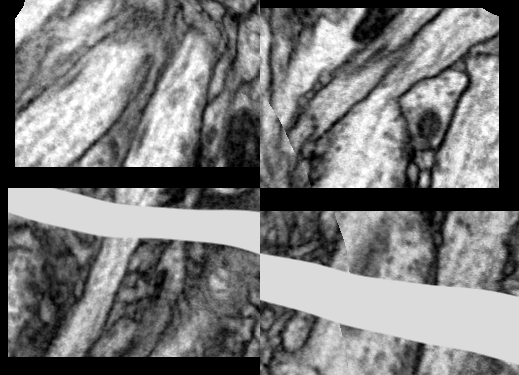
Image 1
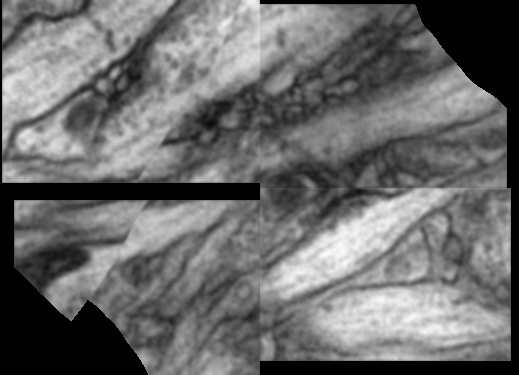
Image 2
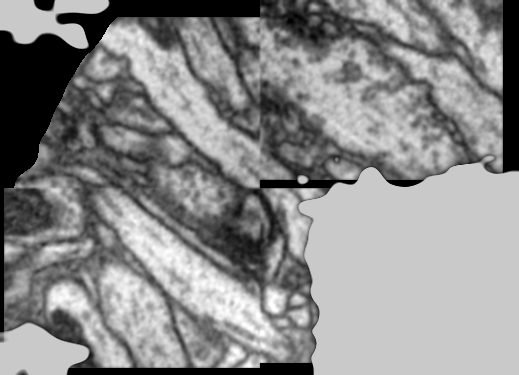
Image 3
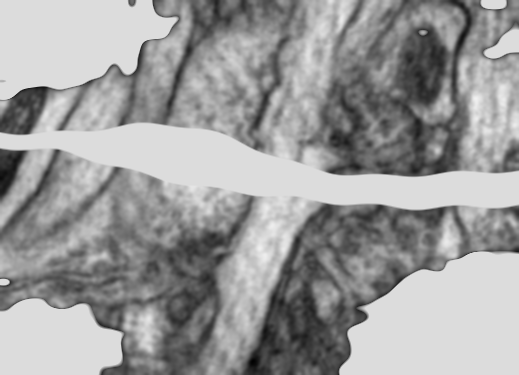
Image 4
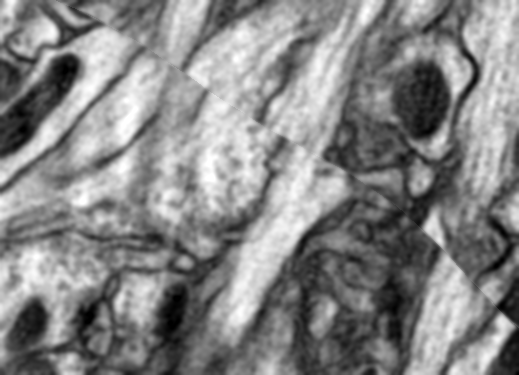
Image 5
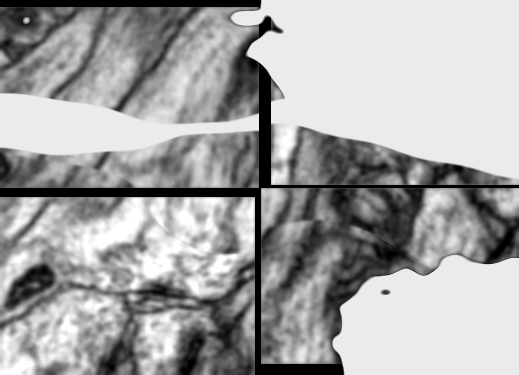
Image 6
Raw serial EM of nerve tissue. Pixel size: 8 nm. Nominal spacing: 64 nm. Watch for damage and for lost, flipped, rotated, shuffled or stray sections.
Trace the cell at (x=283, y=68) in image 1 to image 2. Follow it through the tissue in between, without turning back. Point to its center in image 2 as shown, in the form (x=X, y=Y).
(x=174, y=257)

